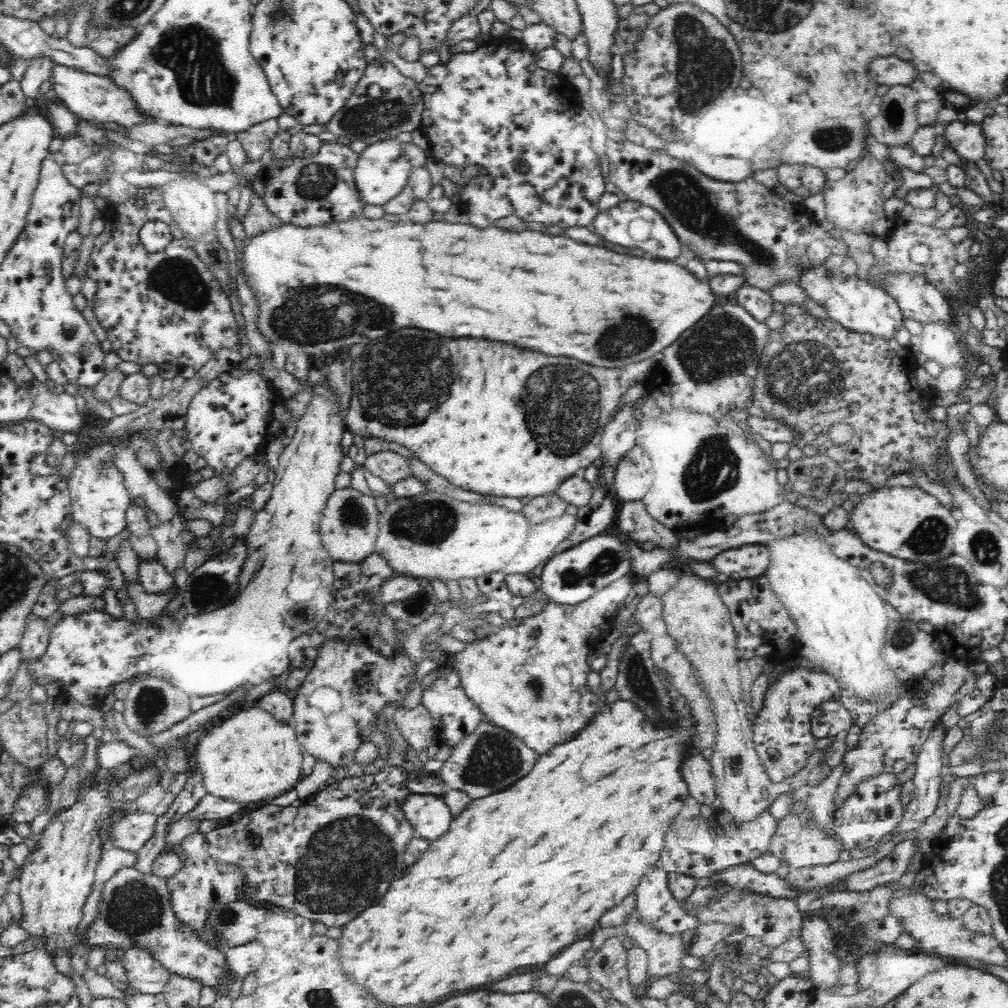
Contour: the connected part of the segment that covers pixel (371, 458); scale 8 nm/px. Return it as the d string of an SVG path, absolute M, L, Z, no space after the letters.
M384 446L382 450L368 454L362 464L369 475L382 478L388 486L412 476L404 455L391 446Z

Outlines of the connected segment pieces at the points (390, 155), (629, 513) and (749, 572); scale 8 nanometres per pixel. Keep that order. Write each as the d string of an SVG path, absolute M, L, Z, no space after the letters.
M394 140L360 146L360 160L355 172L356 186L370 211L382 209L384 205L398 197L402 189L407 186L410 162L405 157L406 151L405 144L401 143L398 146Z
M643 499L619 500L616 523L628 537L647 546L675 547L679 538L672 529L658 524L648 513Z
M748 543L724 549L709 563L723 581L730 583L748 578L762 581L767 560L767 550L762 543Z

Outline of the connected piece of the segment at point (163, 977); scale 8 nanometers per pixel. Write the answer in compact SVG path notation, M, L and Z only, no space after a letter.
M130 948L120 954L124 965L122 975L128 986L146 994L156 994L163 991L172 972L152 955L142 948Z

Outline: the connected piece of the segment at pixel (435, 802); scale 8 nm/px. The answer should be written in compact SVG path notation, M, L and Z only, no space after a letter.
M411 794L403 810L416 837L430 842L450 830L458 805L458 800L451 796Z

